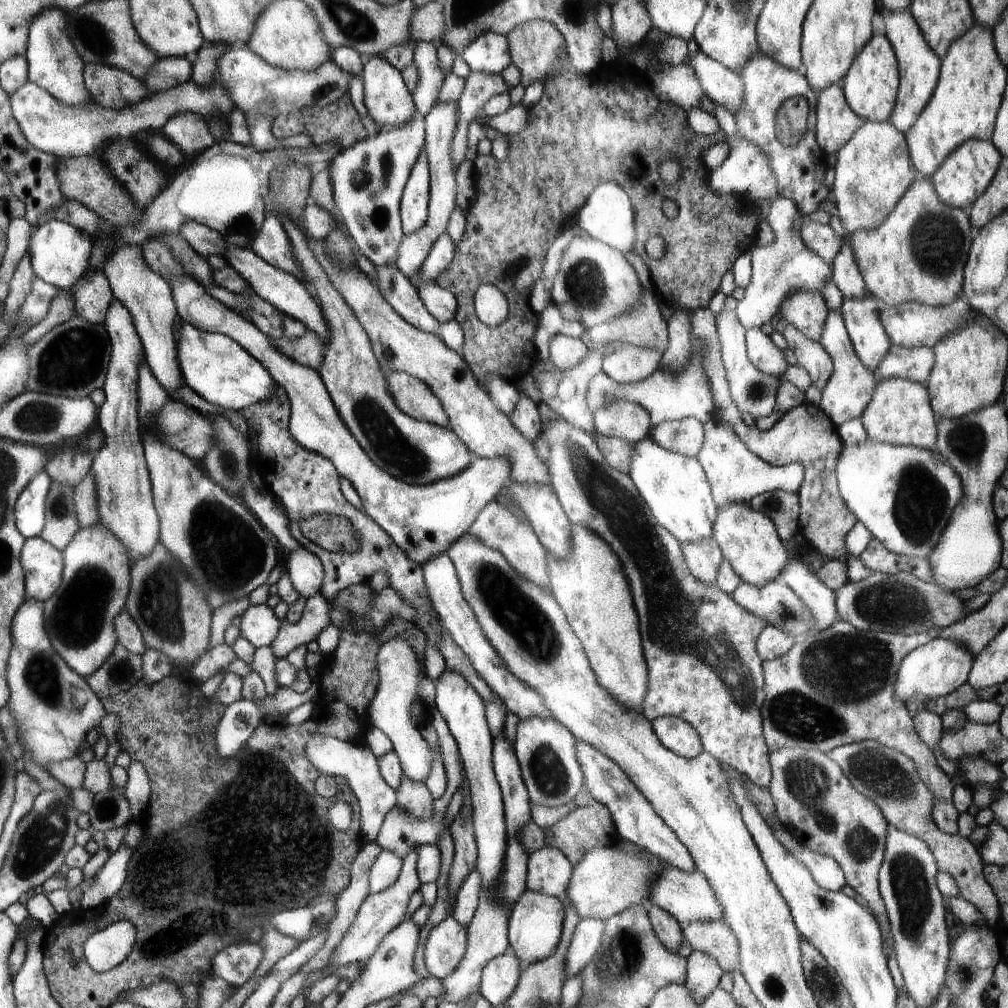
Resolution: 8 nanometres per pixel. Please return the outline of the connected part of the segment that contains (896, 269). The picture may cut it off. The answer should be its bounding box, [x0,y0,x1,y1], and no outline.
[846,178,974,307]

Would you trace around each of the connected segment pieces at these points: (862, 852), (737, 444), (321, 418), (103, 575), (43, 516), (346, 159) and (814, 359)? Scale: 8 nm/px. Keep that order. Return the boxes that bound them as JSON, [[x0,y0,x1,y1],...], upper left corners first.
[[767,747,890,934],[696,421,804,509],[162,277,509,566],[45,522,132,677],[17,466,52,540],[306,110,425,268],[778,322,833,392]]

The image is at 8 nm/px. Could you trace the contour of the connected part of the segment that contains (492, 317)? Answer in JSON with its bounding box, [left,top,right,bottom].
[473,284,509,327]

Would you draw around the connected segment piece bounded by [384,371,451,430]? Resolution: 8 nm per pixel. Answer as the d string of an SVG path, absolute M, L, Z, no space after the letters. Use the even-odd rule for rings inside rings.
M384 371L384 374L400 411L451 430L446 408L429 385L406 373Z

